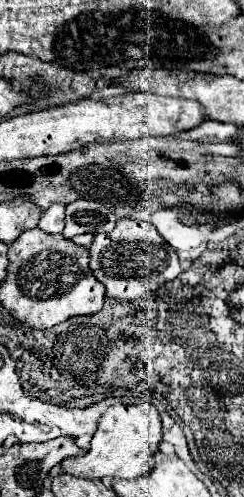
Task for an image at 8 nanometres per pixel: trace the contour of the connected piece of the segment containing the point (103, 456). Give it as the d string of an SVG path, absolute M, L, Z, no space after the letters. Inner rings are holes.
M136 403L136 405L112 405L100 419L96 433L90 441L90 449L84 457L68 457L64 459L62 471L86 477L86 479L102 479L102 477L120 477L120 479L138 479L150 471L154 465L154 453L158 451L158 443L162 439L162 425L158 409L152 403Z

